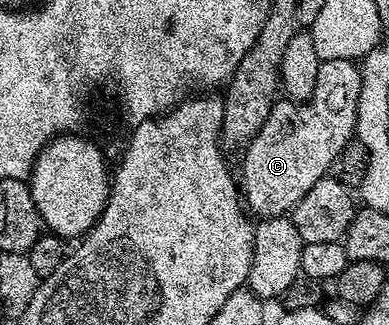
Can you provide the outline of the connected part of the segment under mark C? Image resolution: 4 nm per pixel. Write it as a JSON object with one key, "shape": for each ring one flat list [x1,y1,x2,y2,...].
{"shape":[[327,59,321,63,319,67,319,79,315,79,315,91,307,100,300,103,288,99,278,99,273,102,271,111,267,115,267,123,263,123,263,127,259,127,259,131,249,140,247,148,244,150,245,162,241,165,241,173,239,169,239,188,244,204,247,206,250,214,256,215,258,218,267,217,283,217,286,216,295,207,295,203,299,203,299,199,303,199,303,195,307,195,307,191,311,191,311,187,315,187,315,183,319,183,319,179,323,179,336,166,337,156,343,151,343,147,347,147,347,143,354,140,357,132,357,108,359,107,359,91,361,90,361,70,356,60,348,61,347,59]]}

